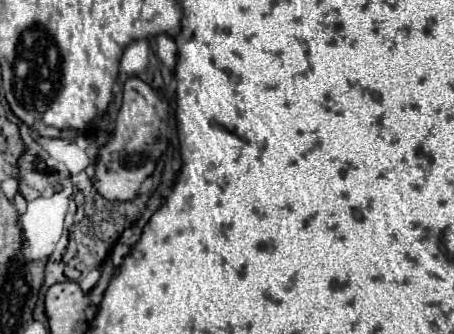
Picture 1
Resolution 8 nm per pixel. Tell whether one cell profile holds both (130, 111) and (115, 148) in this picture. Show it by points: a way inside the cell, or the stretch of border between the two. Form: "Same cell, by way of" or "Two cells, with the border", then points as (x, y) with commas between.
Same cell, by way of (131, 130)

